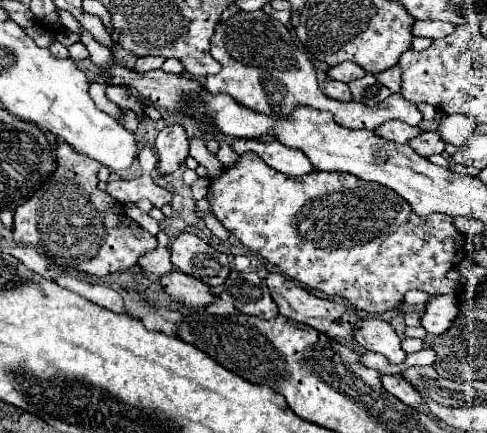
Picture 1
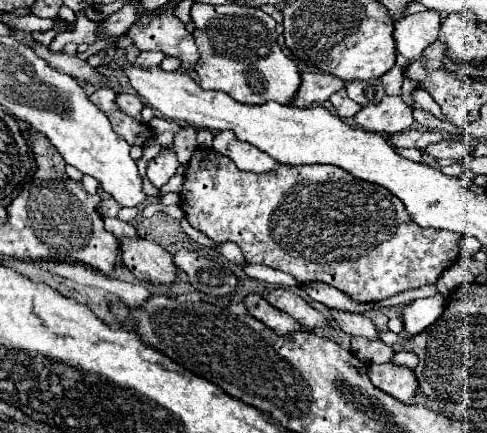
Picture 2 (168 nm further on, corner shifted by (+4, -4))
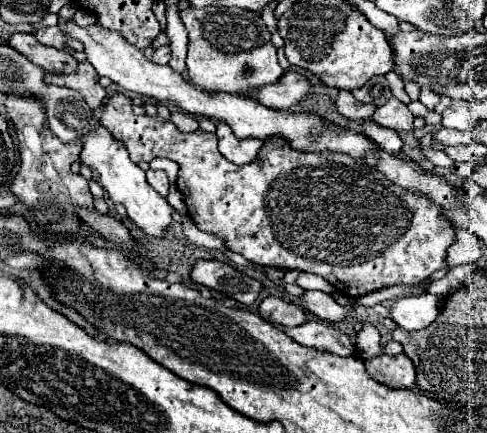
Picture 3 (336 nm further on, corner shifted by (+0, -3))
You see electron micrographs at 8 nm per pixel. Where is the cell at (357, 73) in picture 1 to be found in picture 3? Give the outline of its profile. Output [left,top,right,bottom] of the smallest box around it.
[251,70,311,110]

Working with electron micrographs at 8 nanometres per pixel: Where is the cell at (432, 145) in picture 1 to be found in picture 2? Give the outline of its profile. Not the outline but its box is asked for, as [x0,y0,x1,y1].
[423,141,471,159]

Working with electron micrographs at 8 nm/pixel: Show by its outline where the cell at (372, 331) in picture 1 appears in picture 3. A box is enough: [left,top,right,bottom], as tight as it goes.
[299,290,353,322]

